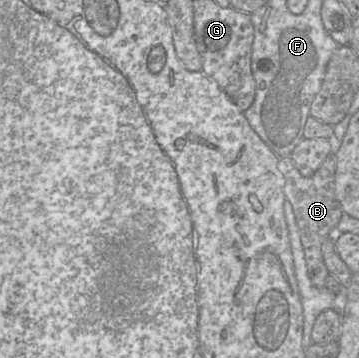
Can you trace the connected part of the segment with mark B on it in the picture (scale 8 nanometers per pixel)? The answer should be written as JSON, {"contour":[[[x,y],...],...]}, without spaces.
{"contour":[[[327,155],[320,167],[309,177],[300,174],[294,166],[291,156],[279,158],[277,168],[284,177],[284,195],[290,202],[295,215],[311,284],[316,288],[326,287],[329,272],[323,260],[322,246],[343,214],[335,196],[336,155]]]}

